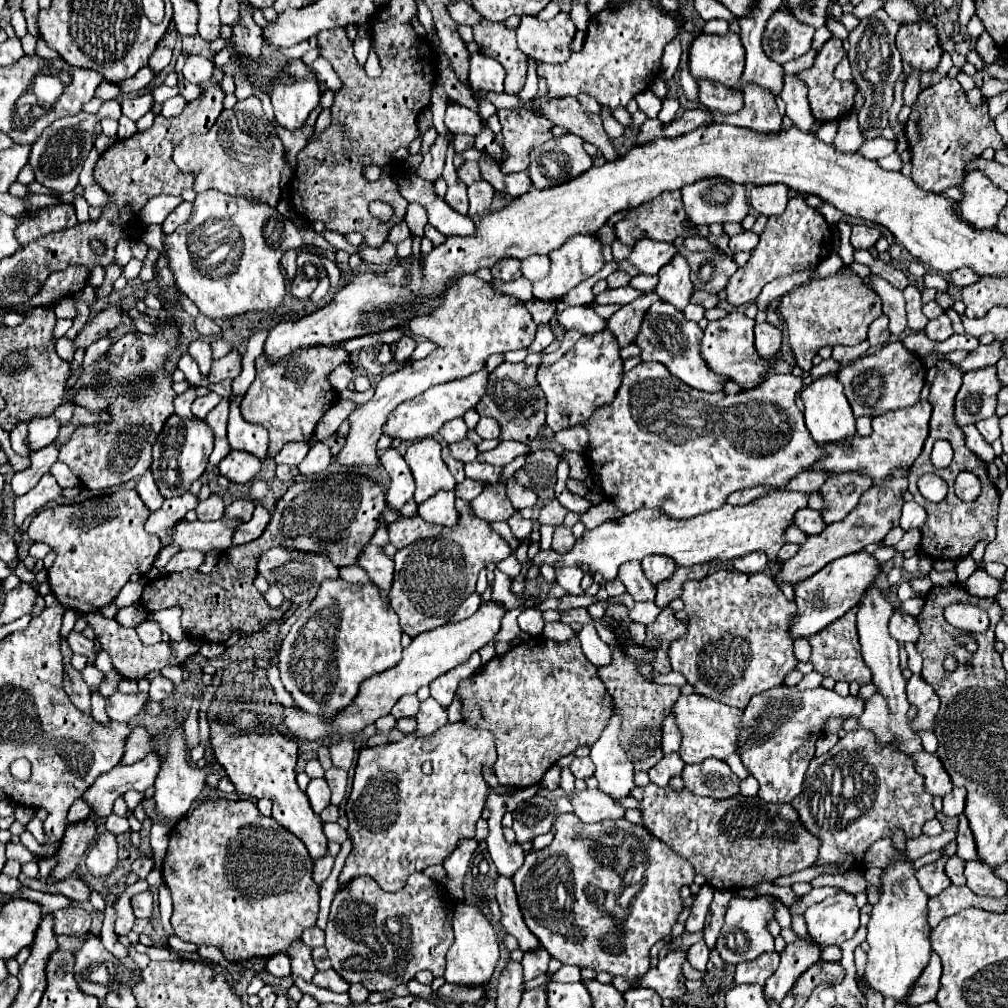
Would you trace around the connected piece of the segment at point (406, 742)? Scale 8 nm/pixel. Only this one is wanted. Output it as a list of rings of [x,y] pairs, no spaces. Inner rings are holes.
[[[466,722],[446,724],[430,738],[414,738],[408,734],[394,744],[364,748],[358,756],[352,794],[346,802],[352,852],[338,878],[338,888],[344,888],[358,876],[370,876],[384,892],[398,892],[404,888],[412,872],[422,872],[432,864],[442,864],[460,840],[474,838],[474,824],[480,820],[488,796],[488,784],[482,778],[480,766],[494,766],[494,758],[494,736],[488,730],[474,730],[472,726],[466,726]],[[424,764],[432,766],[430,774],[422,772]]]

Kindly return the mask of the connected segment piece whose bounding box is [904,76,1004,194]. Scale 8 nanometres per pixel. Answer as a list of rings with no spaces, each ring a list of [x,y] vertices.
[[[944,76],[938,84],[920,92],[912,106],[912,114],[904,128],[912,150],[912,174],[910,178],[928,192],[942,192],[950,186],[962,184],[962,166],[982,154],[986,148],[1004,148],[1002,136],[994,128],[994,120],[988,116],[988,104],[972,108],[966,102],[964,90],[958,80]]]

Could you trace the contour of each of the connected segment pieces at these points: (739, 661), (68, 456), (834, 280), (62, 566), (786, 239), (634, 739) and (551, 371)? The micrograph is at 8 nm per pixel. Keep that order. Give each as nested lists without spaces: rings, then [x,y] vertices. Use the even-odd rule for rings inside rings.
[[[720,570],[702,580],[688,580],[682,600],[688,614],[688,632],[670,642],[668,658],[672,670],[678,670],[686,682],[694,686],[696,694],[718,700],[726,706],[744,708],[754,694],[772,686],[782,686],[784,676],[796,668],[798,660],[794,658],[788,634],[790,616],[794,616],[796,604],[782,594],[772,576],[764,572],[744,574],[736,570]]]
[[[168,310],[168,316],[164,318],[164,326],[158,326],[158,332],[154,334],[136,334],[128,332],[124,338],[120,338],[116,344],[110,346],[106,354],[106,370],[96,370],[96,382],[94,386],[84,386],[76,392],[74,404],[88,408],[88,410],[106,410],[112,420],[108,424],[90,424],[90,426],[78,426],[68,442],[58,446],[58,462],[64,462],[70,466],[70,470],[82,480],[82,484],[88,490],[108,490],[118,488],[120,484],[142,476],[150,464],[152,464],[152,444],[156,442],[158,434],[162,432],[166,420],[174,414],[174,398],[176,392],[172,390],[172,380],[168,372],[164,370],[164,364],[168,356],[178,346],[180,338],[180,318],[174,310]]]
[[[844,266],[834,276],[810,280],[780,298],[778,306],[790,336],[790,346],[796,354],[796,366],[808,372],[812,358],[822,346],[854,346],[866,340],[868,326],[882,314],[878,294],[862,284],[862,278]]]
[[[118,490],[76,504],[48,506],[38,512],[32,518],[28,536],[32,542],[44,542],[56,552],[48,582],[58,602],[80,614],[96,612],[114,602],[132,574],[146,576],[160,552],[158,538],[144,530],[148,516],[150,510],[146,510],[136,490]]]
[[[802,196],[790,198],[786,210],[780,216],[768,218],[766,228],[760,234],[760,242],[752,250],[752,256],[746,262],[746,266],[738,268],[738,272],[728,280],[726,286],[728,304],[744,306],[756,300],[768,282],[784,274],[800,272],[810,264],[818,264],[824,256],[828,256],[830,250],[832,250],[832,232],[822,214],[818,210],[810,210],[810,206],[806,206]]]
[[[612,648],[614,652],[614,660],[610,666],[602,666],[598,668],[598,678],[604,682],[606,690],[610,692],[610,696],[614,698],[616,710],[622,714],[622,730],[620,730],[620,744],[626,750],[628,758],[634,764],[634,770],[644,770],[648,772],[652,766],[656,766],[664,752],[662,752],[662,722],[664,718],[672,712],[672,706],[676,702],[676,698],[680,696],[680,690],[676,686],[658,686],[652,682],[652,678],[644,680],[638,674],[636,662],[634,658],[626,656],[620,652],[622,648]]]
[[[604,328],[602,332],[582,336],[572,350],[562,356],[564,364],[540,366],[538,368],[538,382],[548,398],[546,408],[546,422],[552,432],[560,432],[574,426],[584,426],[584,422],[594,414],[594,410],[610,404],[616,396],[616,390],[622,384],[622,358],[620,346],[614,334]]]

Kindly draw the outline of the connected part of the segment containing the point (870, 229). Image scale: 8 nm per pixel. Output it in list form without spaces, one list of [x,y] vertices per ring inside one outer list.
[[[856,224],[852,226],[852,236],[850,236],[850,244],[854,246],[854,250],[870,250],[878,238],[880,238],[880,230],[876,226],[866,226],[866,224]]]

